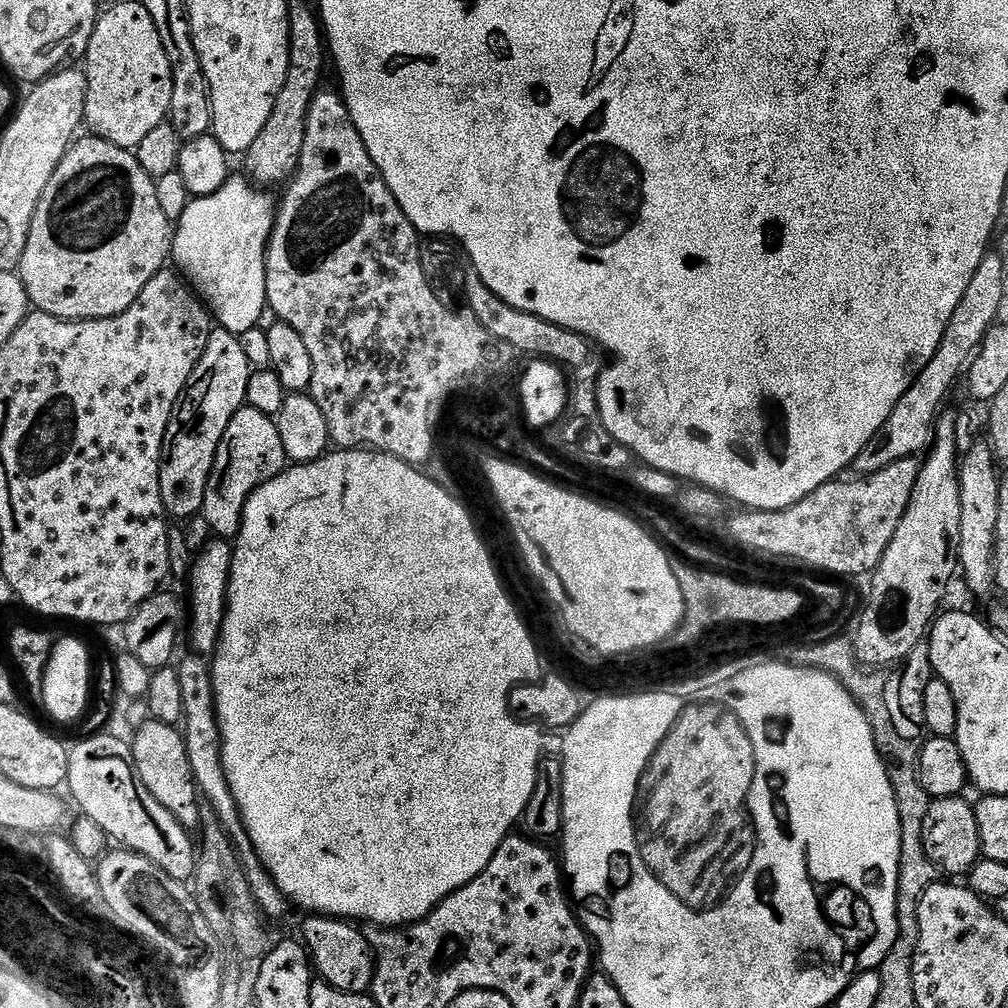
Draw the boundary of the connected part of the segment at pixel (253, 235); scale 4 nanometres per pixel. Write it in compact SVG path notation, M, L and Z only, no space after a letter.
M229 175L225 184L214 194L189 199L182 218L174 228L171 254L174 264L176 260L175 267L187 277L191 287L214 313L215 323L227 332L237 334L250 331L263 318L264 312L266 316L268 295L264 257L268 255L268 240L272 236L278 211L277 201L272 201L272 196L268 193L271 191L261 190L251 179L241 176Z

